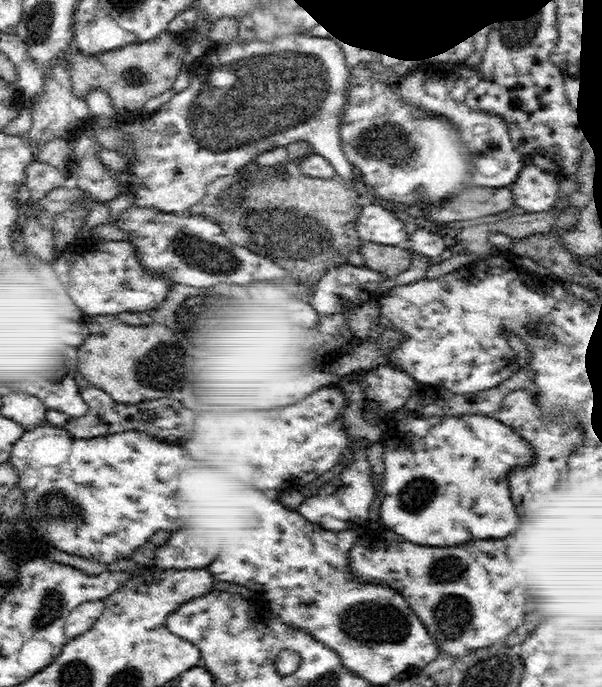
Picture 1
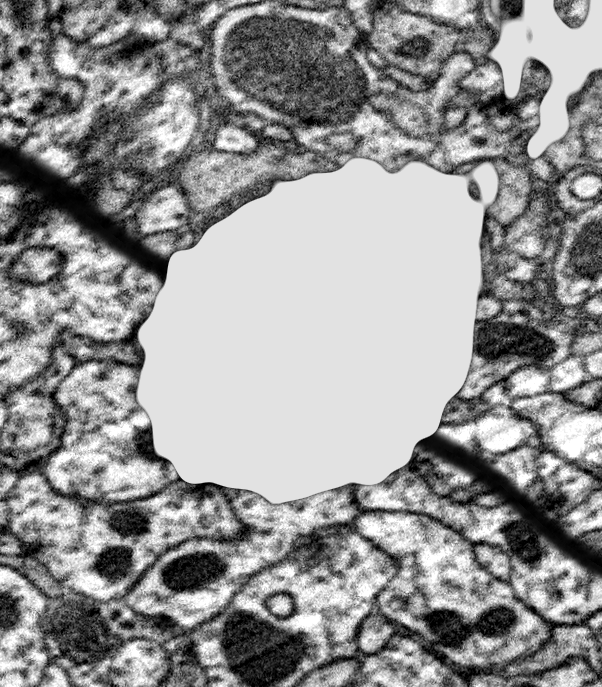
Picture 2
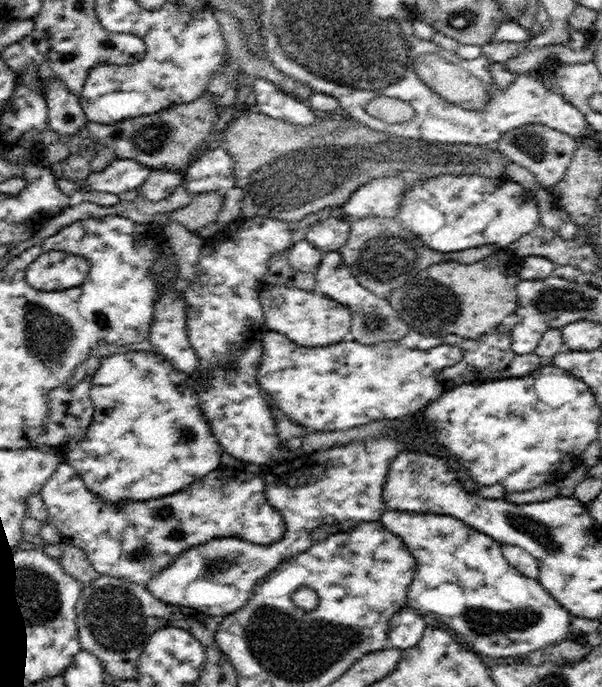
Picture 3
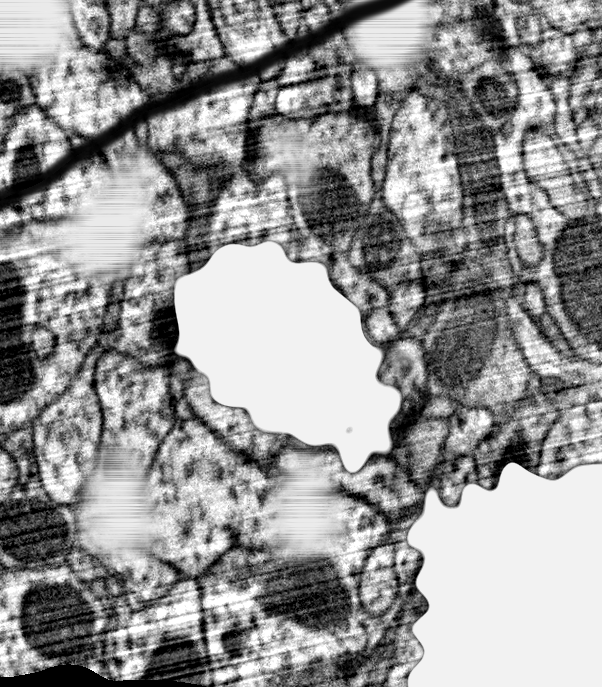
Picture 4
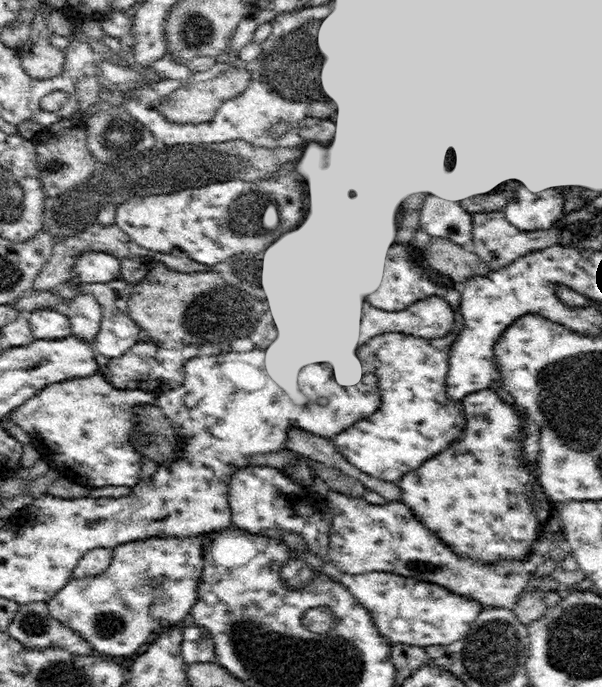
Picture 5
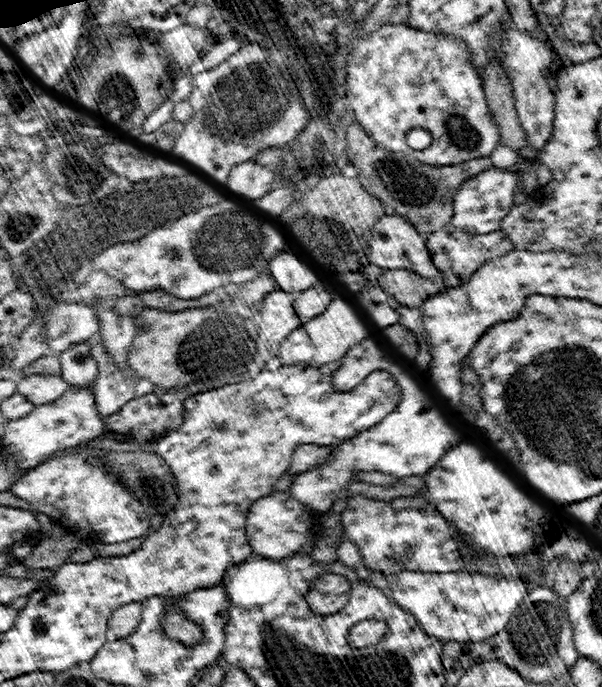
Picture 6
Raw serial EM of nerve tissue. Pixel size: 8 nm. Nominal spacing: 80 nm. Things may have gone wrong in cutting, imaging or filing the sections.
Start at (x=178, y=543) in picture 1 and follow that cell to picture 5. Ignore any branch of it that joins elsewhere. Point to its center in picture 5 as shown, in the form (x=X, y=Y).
(x=231, y=406)

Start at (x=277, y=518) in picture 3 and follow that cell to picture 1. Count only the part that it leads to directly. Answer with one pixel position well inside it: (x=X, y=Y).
(x=471, y=595)

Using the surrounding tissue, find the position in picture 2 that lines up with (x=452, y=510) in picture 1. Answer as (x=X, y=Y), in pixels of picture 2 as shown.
(x=116, y=460)

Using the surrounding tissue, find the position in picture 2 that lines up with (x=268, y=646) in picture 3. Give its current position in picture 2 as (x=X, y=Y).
(x=238, y=652)

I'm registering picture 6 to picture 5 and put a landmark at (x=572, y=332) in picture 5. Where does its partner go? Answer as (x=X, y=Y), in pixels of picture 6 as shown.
(x=539, y=330)

